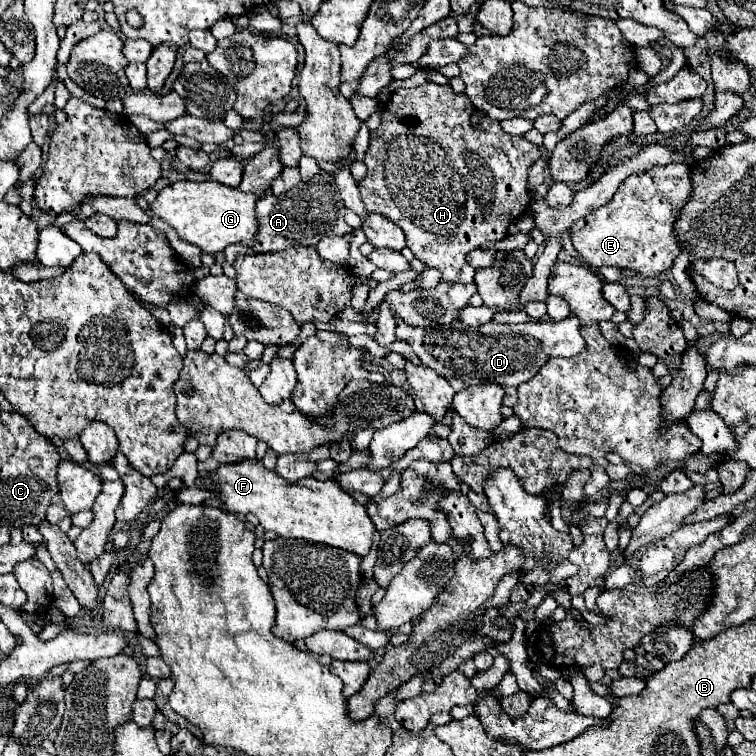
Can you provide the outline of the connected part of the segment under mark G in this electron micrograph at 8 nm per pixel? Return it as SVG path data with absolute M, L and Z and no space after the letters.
M176 180L176 184L168 184L160 190L158 198L150 204L150 212L170 224L182 240L198 246L204 254L216 254L228 244L242 242L244 246L252 246L250 238L256 234L254 206L256 194L252 192L242 192L214 180Z

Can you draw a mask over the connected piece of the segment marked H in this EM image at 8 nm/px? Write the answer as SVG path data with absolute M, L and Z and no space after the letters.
M426 82L422 86L416 86L416 88L408 88L408 90L400 88L400 90L396 90L390 96L386 108L382 110L382 124L376 130L370 132L370 146L368 146L366 156L364 156L364 164L368 166L368 172L358 182L360 196L362 196L362 202L366 206L366 210L384 212L390 220L394 220L404 230L406 246L412 250L414 258L422 260L426 264L426 268L440 270L442 272L442 282L448 282L448 284L470 284L470 282L474 282L474 268L468 266L468 262L464 260L466 254L470 250L474 250L474 248L480 248L480 244L504 240L508 236L508 226L514 220L518 220L522 216L522 212L528 210L528 206L532 202L530 190L528 190L528 170L540 158L540 150L538 150L538 146L534 142L526 140L524 136L512 136L512 134L504 132L500 122L492 120L490 116L486 120L482 120L480 128L474 128L472 126L472 112L474 112L474 106L468 100L468 96L466 94L456 94L450 86L438 86L434 82Z

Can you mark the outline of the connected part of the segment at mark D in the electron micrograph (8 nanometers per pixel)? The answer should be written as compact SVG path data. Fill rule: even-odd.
M568 316L560 322L530 322L530 324L498 324L490 322L480 328L472 328L464 322L452 322L450 326L414 328L398 322L396 336L408 340L414 354L422 364L430 366L444 378L458 378L466 384L500 384L520 386L528 382L550 356L576 356L586 348L580 336L580 320Z

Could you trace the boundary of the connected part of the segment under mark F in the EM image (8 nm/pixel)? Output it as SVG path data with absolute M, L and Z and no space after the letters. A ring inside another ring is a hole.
M244 460L236 464L222 464L212 474L198 476L194 486L216 494L216 498L232 514L254 514L264 530L276 532L280 538L302 538L330 544L358 556L366 556L370 550L374 524L368 518L366 508L334 480L316 480L310 476L300 482L286 482L276 472L266 470L260 460Z

